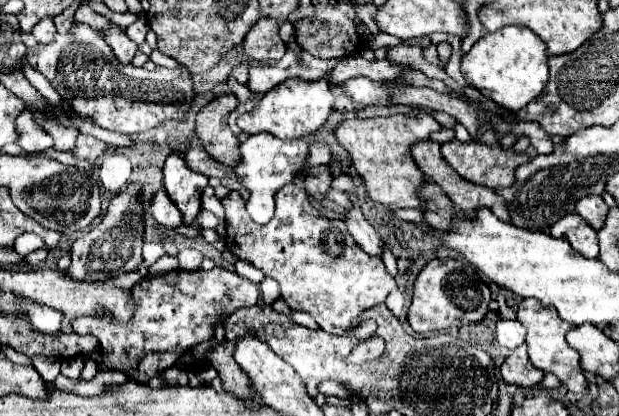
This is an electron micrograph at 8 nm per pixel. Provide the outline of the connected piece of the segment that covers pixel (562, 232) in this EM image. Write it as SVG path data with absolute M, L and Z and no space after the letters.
M567 214L561 218L561 222L555 222L551 226L551 234L555 238L565 238L585 258L597 258L599 246L597 246L597 232L579 216L579 214Z

